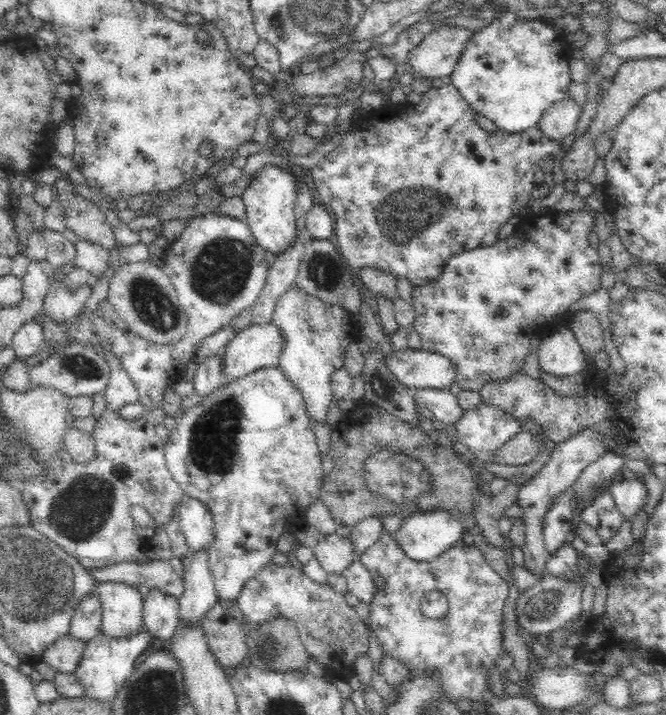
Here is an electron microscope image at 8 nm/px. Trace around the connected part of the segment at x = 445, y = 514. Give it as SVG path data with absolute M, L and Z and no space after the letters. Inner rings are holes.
M444 509L414 511L406 518L393 538L410 558L428 560L454 546L467 531L458 514Z

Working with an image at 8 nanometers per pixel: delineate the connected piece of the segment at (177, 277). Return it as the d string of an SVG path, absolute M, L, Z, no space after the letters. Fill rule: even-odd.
M208 213L188 219L176 241L167 246L165 254L160 268L173 283L180 309L187 316L185 334L188 338L196 338L196 342L202 342L207 336L228 326L243 310L250 310L266 284L269 267L265 251L255 242L247 222L228 214Z

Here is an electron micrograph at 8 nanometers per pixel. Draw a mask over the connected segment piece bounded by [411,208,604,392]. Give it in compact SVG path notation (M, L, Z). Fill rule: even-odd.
M580 208L580 210L570 210L570 212L551 211L546 213L545 218L532 234L524 234L524 232L516 232L511 234L504 240L498 240L493 246L482 246L450 258L444 266L444 273L438 281L432 282L432 285L420 286L414 288L412 292L412 302L416 317L413 321L412 328L418 332L421 337L422 349L441 354L447 358L456 371L456 383L463 390L476 391L480 390L480 386L484 386L486 382L506 378L508 374L512 374L516 369L521 369L525 358L530 354L532 339L541 336L548 328L554 325L560 325L560 316L578 301L581 296L587 295L589 292L598 290L601 286L601 276L604 272L604 266L598 256L598 252L590 244L590 232L596 226L596 211L592 208Z

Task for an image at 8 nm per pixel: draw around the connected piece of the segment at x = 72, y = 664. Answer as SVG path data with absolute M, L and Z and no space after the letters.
M68 634L48 646L38 660L46 662L57 672L74 674L80 666L85 646L86 641Z

